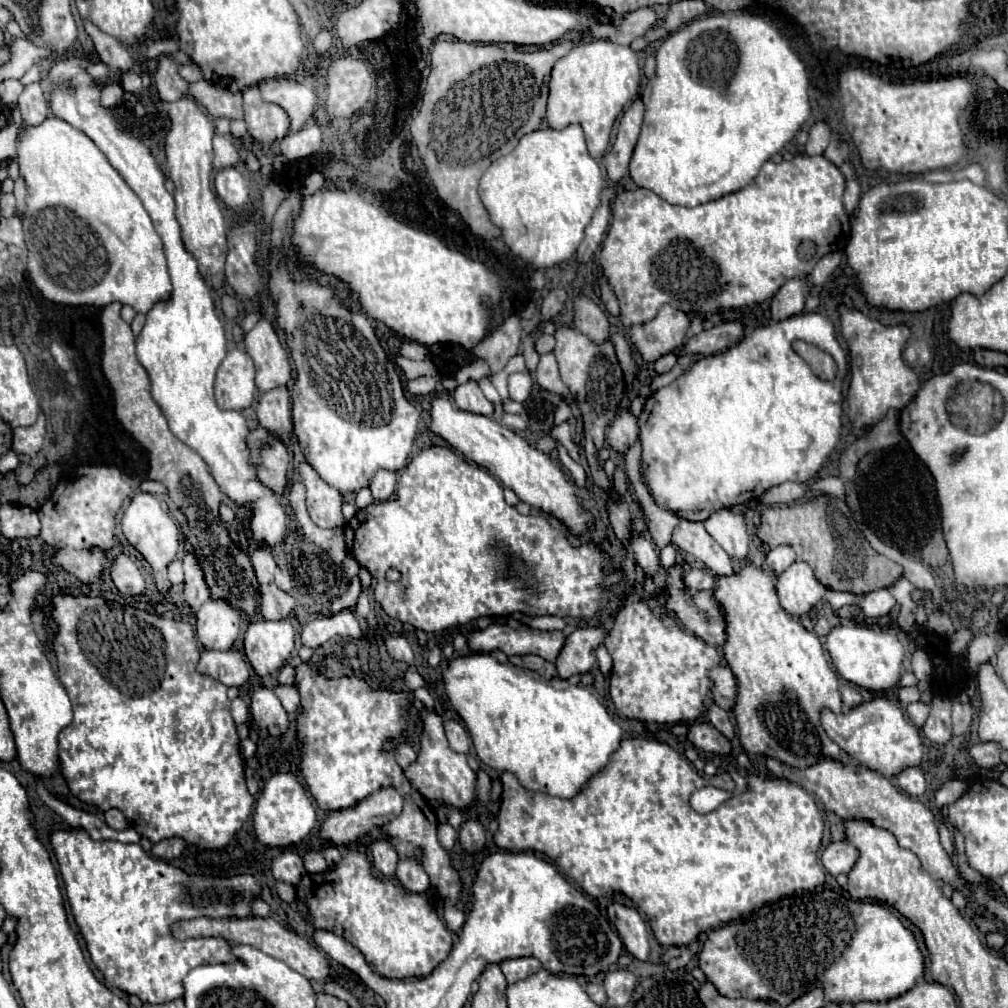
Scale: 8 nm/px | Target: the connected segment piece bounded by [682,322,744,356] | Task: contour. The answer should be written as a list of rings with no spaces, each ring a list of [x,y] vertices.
[[[724,322],[714,326],[712,330],[700,332],[682,350],[710,356],[728,350],[728,346],[734,346],[736,342],[740,342],[740,338],[744,338],[744,326],[740,322]]]

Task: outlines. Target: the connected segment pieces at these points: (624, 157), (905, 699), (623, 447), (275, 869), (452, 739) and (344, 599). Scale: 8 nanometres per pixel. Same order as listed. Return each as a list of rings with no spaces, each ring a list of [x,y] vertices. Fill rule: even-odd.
[[[642,100],[632,102],[632,106],[622,114],[612,150],[604,156],[608,180],[612,184],[620,182],[628,174],[628,164],[632,160],[632,154],[640,136],[640,128],[642,128],[642,116],[644,116]]]
[[[900,688],[900,692],[898,692],[898,698],[902,704],[916,702],[916,700],[920,700],[920,696],[922,696],[922,692],[918,688]]]
[[[620,410],[620,414],[612,420],[612,426],[608,426],[606,442],[618,452],[628,452],[628,448],[636,440],[638,440],[636,416],[630,410]]]
[[[284,850],[276,858],[272,858],[272,874],[276,880],[296,886],[298,880],[306,874],[306,868],[302,864],[302,858],[296,852]]]
[[[446,722],[444,728],[446,728],[446,736],[448,736],[448,742],[450,742],[450,748],[454,752],[468,754],[471,741],[465,727],[459,722]]]
[[[355,576],[350,583],[348,590],[340,597],[336,598],[331,605],[333,614],[345,608],[354,608],[357,604],[361,592],[361,582],[359,576]]]

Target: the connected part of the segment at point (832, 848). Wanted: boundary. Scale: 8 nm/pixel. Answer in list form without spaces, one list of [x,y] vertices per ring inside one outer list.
[[[832,842],[822,852],[822,864],[832,876],[848,874],[852,870],[852,866],[856,864],[858,856],[860,856],[860,852],[852,844],[848,844],[848,842]]]

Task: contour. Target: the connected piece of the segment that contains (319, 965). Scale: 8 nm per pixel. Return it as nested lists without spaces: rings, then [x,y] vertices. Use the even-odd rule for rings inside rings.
[[[248,916],[248,918],[192,918],[192,920],[178,920],[172,928],[172,936],[186,940],[186,938],[200,938],[200,936],[216,936],[216,938],[224,938],[230,944],[248,944],[254,946],[262,952],[266,952],[268,956],[274,956],[278,960],[282,960],[284,964],[288,964],[292,970],[300,972],[306,978],[314,978],[320,984],[324,984],[324,980],[328,976],[334,976],[334,972],[328,966],[326,956],[316,948],[314,942],[308,942],[306,938],[286,930],[282,924],[278,924],[274,918],[260,918],[260,916]]]

